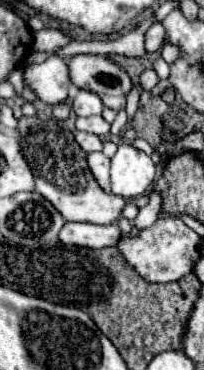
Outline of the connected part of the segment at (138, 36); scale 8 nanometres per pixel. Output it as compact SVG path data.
M145 18L135 30L131 30L129 34L123 34L119 40L107 40L107 42L69 42L67 46L59 48L55 54L69 60L71 56L77 56L77 54L101 54L101 56L107 56L107 54L125 54L125 56L143 56L145 48L145 32L149 30L149 18Z

